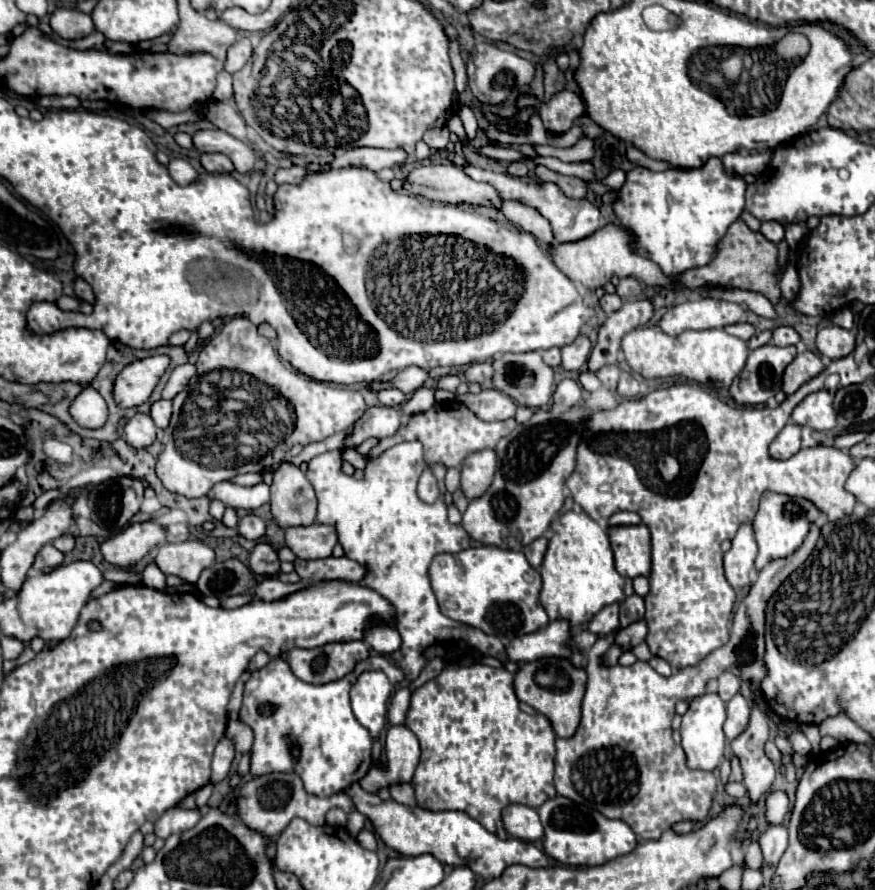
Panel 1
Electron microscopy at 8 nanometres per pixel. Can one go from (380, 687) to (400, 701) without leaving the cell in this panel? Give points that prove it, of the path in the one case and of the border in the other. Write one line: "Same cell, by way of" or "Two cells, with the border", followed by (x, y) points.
Two cells, with the border (387, 727), (386, 713), (388, 710), (388, 703), (390, 702), (390, 697), (392, 697), (392, 693), (394, 693), (396, 688)

